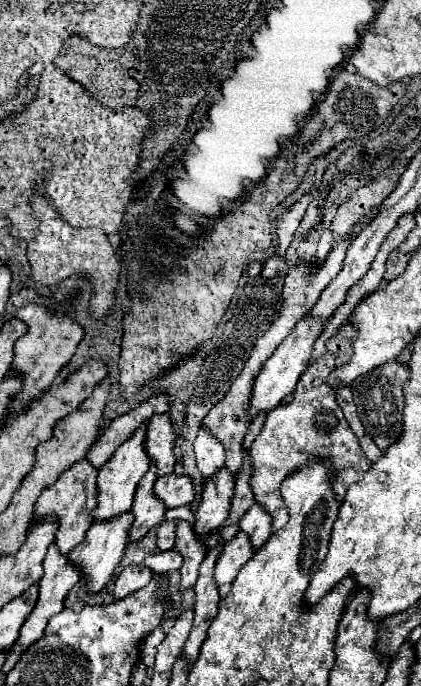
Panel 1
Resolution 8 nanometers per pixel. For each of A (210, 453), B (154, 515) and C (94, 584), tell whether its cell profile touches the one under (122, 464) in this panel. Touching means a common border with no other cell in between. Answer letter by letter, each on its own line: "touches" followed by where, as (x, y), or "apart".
A: apart
B: touches (137, 484)
C: touches (111, 518)

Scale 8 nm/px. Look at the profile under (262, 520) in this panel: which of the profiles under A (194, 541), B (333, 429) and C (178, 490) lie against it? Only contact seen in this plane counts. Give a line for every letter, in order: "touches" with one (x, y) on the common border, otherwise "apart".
A: apart
B: touches (268, 513)
C: apart

